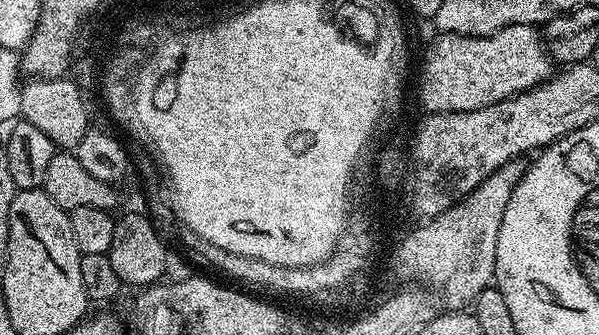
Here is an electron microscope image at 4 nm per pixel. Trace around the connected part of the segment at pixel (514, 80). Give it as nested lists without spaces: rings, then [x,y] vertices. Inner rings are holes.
[[[530,23],[509,25],[483,38],[445,34],[440,34],[438,38],[423,59],[423,76],[419,79],[419,99],[431,113],[444,115],[485,109],[489,105],[501,103],[514,98],[515,95],[523,94],[524,91],[540,87],[553,74],[553,60],[547,54],[547,44],[543,42],[540,28]]]

